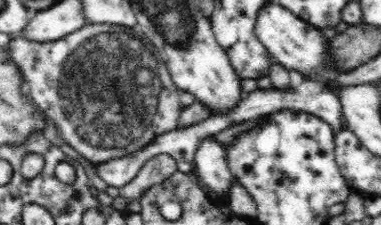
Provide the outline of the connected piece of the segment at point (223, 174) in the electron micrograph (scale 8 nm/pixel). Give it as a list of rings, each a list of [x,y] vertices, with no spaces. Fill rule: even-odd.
[[[214,136],[203,139],[194,153],[194,162],[203,184],[221,197],[220,202],[229,205],[227,198],[234,178],[227,165],[225,145],[217,142]]]

